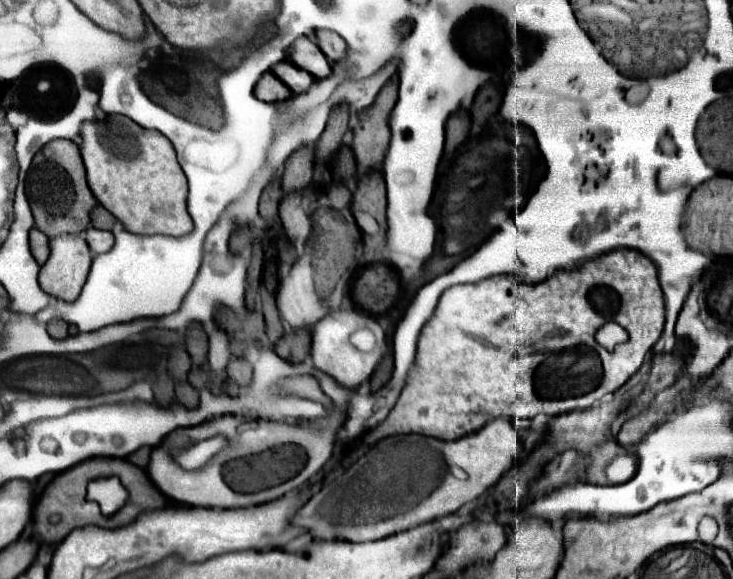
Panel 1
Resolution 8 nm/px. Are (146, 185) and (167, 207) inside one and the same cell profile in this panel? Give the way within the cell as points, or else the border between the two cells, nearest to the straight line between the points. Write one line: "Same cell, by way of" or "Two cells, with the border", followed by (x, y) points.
Same cell, by way of (156, 189)

